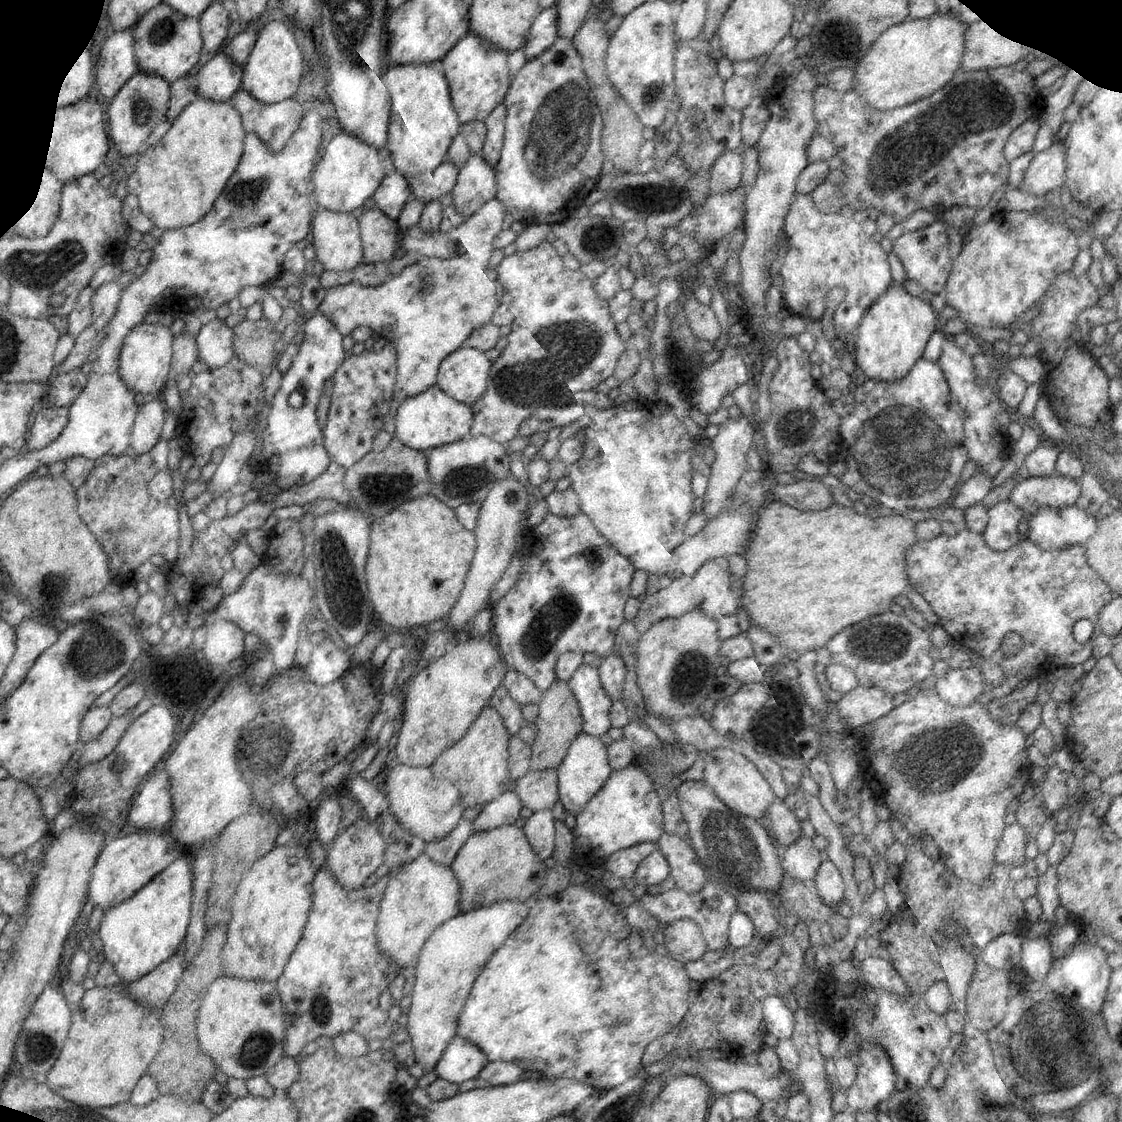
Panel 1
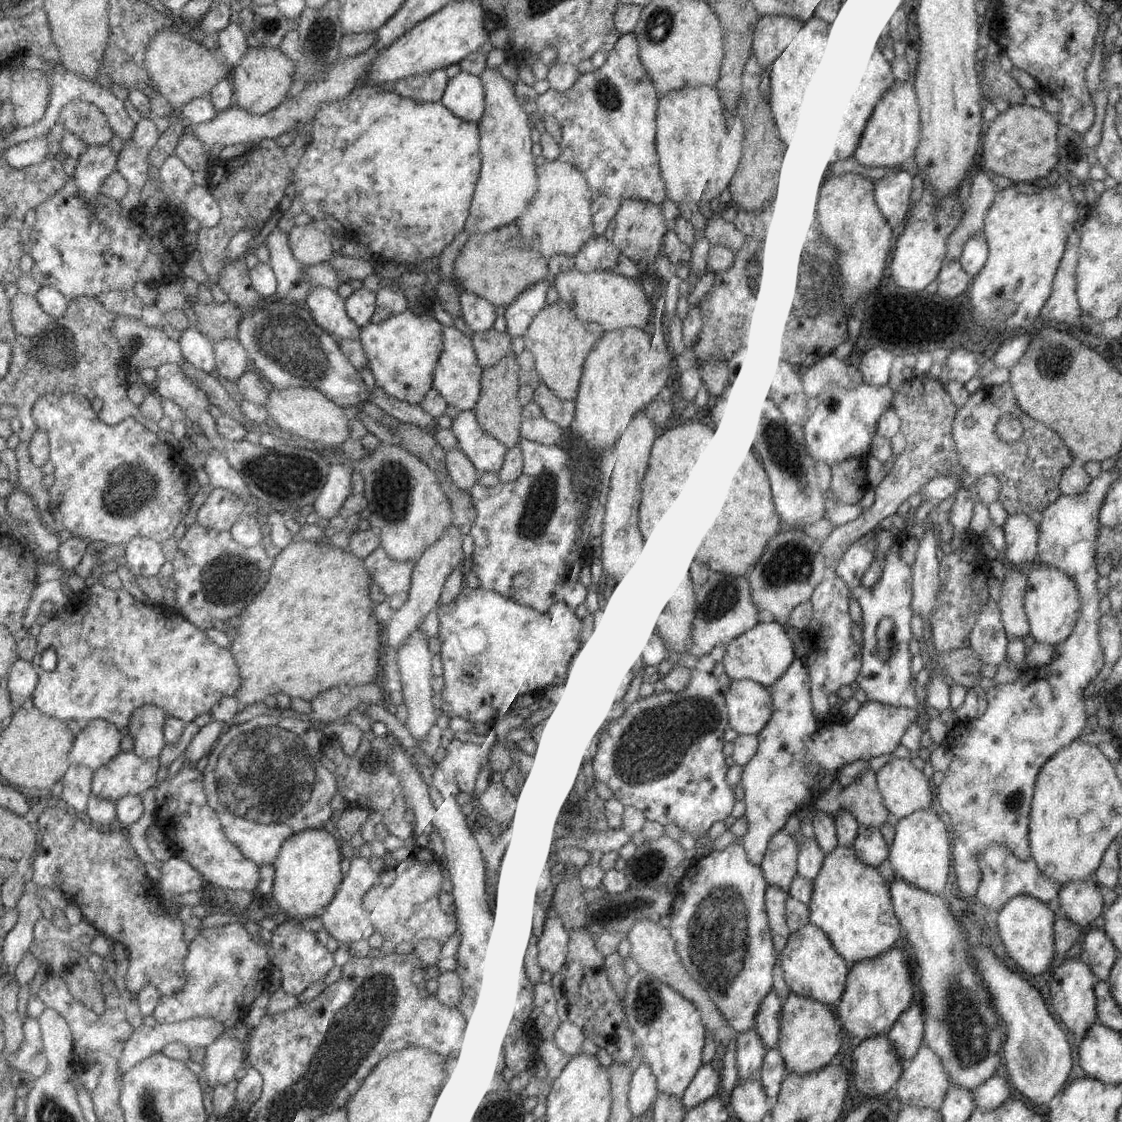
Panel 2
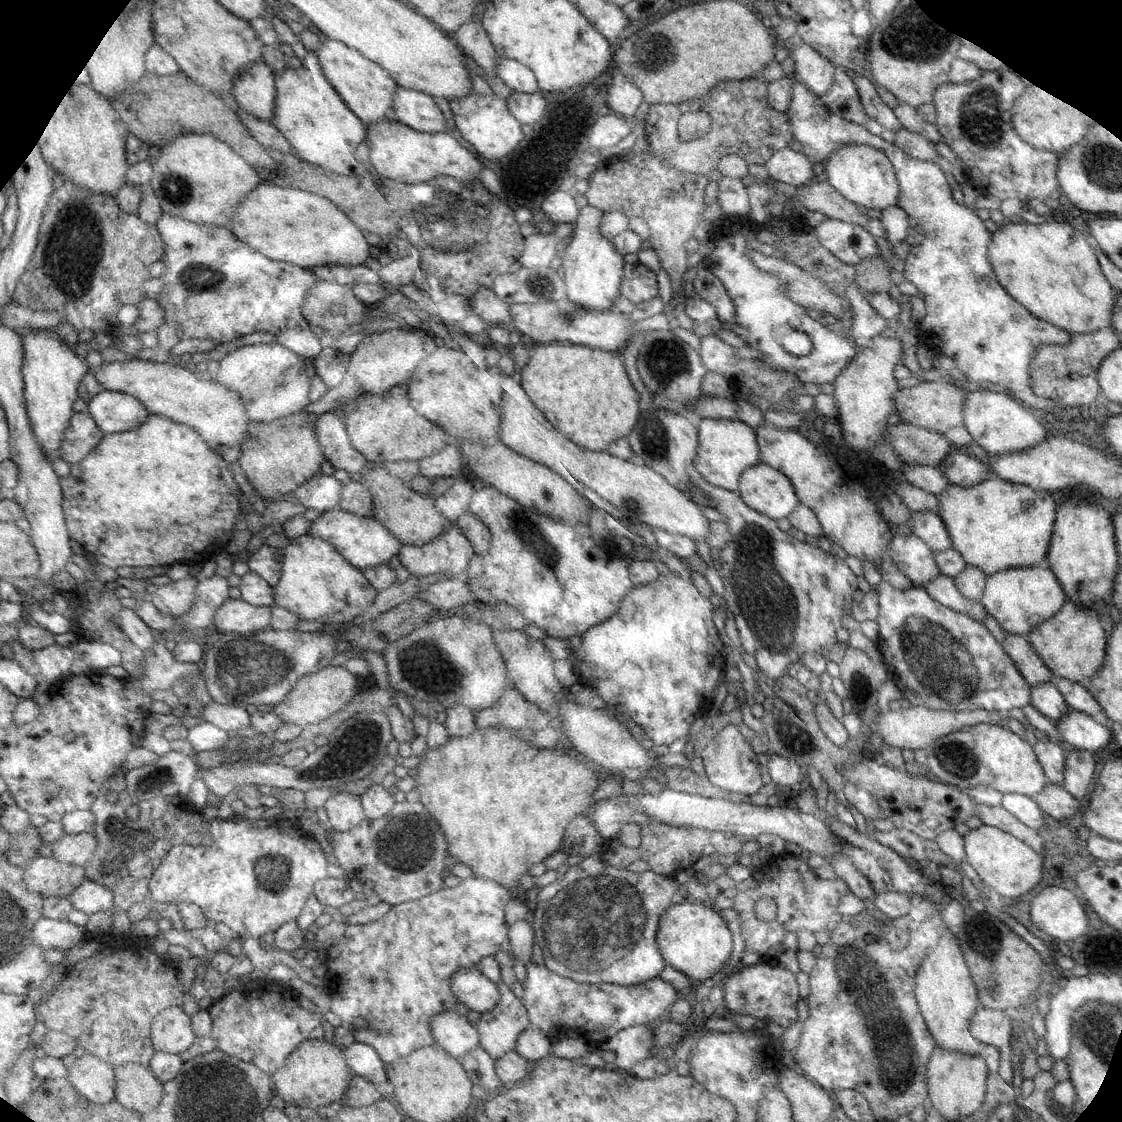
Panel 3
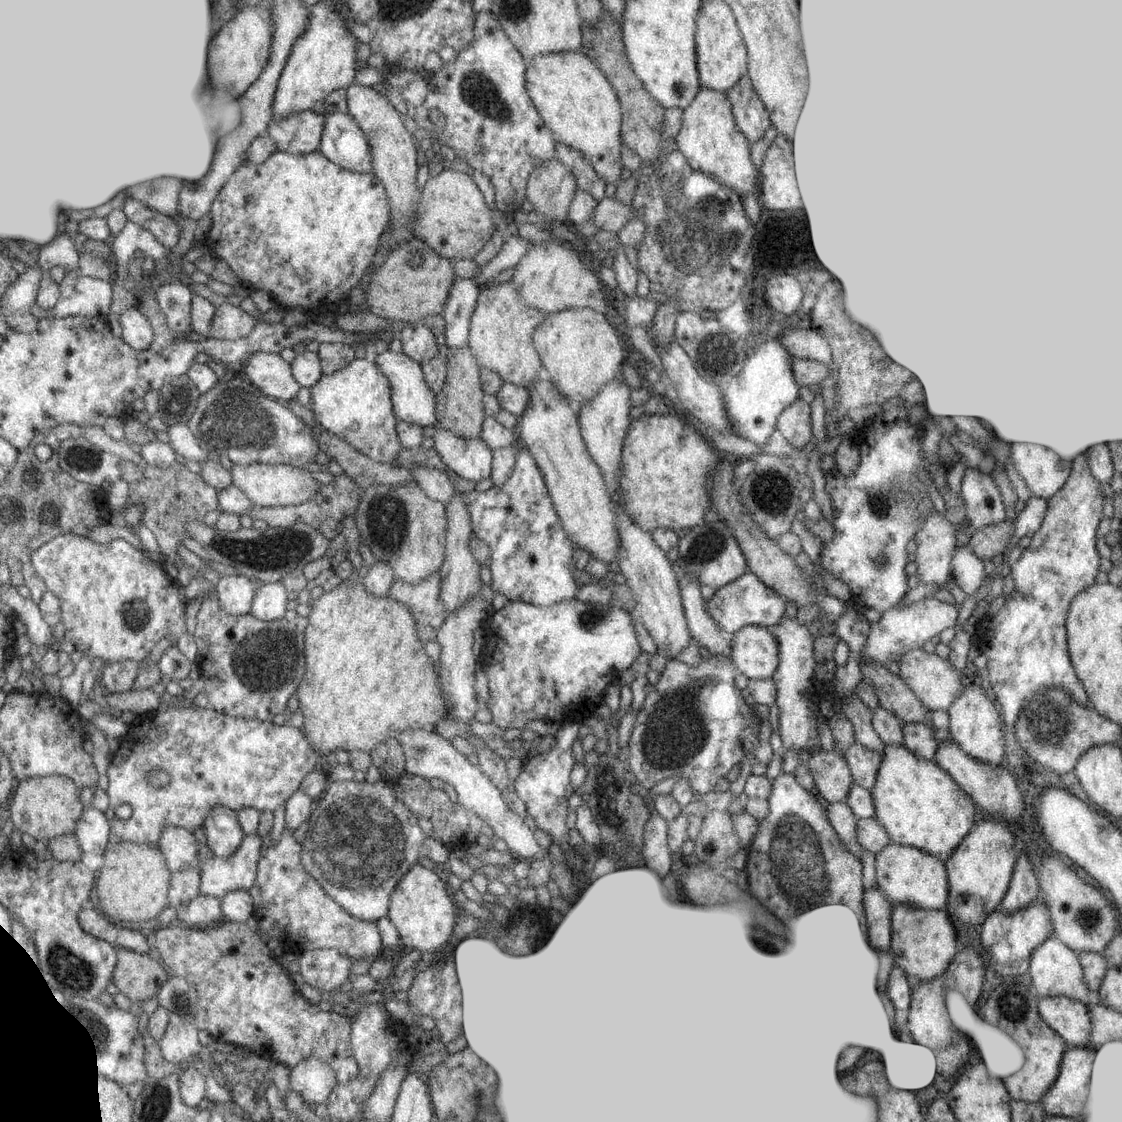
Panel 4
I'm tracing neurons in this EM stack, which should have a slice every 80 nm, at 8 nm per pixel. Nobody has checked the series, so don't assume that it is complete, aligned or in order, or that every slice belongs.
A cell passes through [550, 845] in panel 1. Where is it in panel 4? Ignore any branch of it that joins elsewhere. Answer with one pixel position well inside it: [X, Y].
[418, 343]

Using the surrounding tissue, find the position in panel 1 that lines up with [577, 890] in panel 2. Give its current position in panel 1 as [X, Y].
[682, 233]

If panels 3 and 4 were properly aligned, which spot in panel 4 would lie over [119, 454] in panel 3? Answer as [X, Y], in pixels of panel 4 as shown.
[315, 173]

